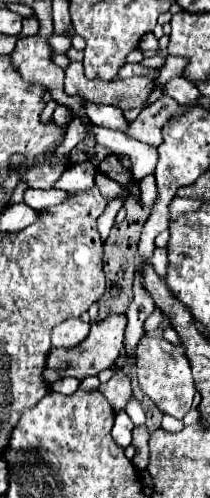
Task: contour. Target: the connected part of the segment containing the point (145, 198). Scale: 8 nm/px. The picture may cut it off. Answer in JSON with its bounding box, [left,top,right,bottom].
[139,174,157,206]

